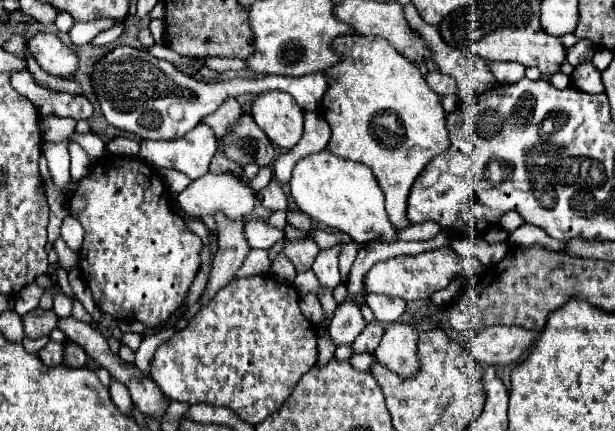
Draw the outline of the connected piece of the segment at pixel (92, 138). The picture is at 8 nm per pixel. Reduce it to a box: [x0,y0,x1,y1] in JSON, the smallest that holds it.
[69,132,105,158]

